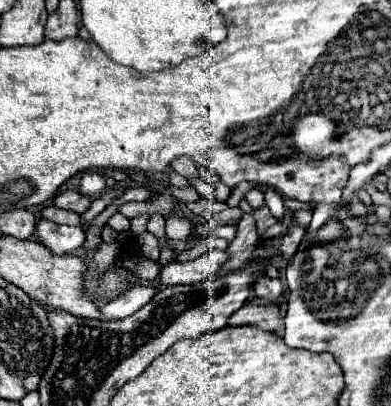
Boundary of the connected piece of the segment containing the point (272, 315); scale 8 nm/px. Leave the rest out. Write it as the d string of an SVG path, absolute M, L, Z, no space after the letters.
M257 303L243 305L227 321L227 325L231 325L231 327L253 325L253 327L259 327L263 331L275 331L277 325L281 325L281 323L283 323L283 317L281 317L279 307L275 307L275 305L257 305Z

